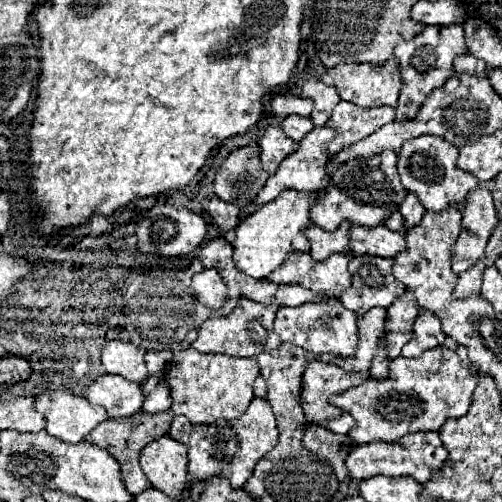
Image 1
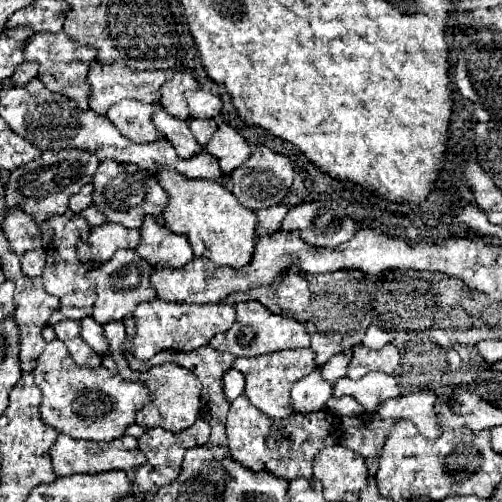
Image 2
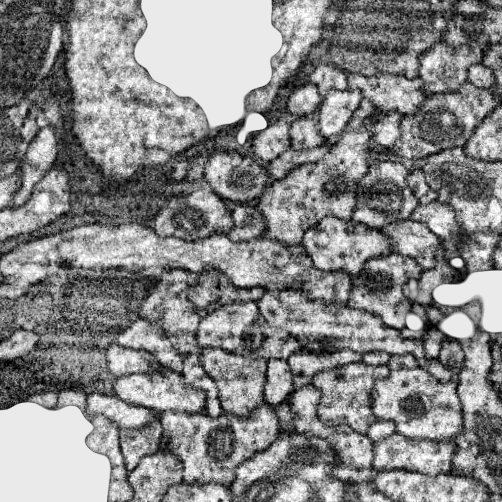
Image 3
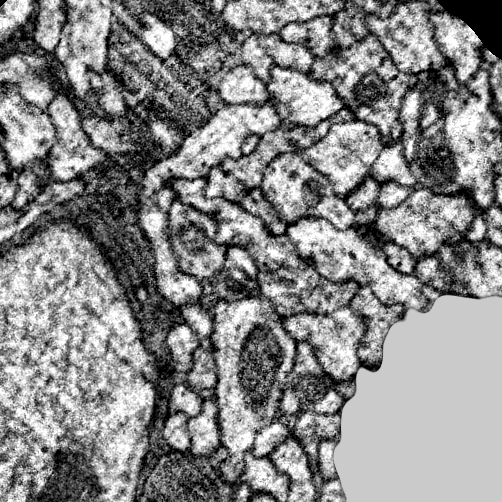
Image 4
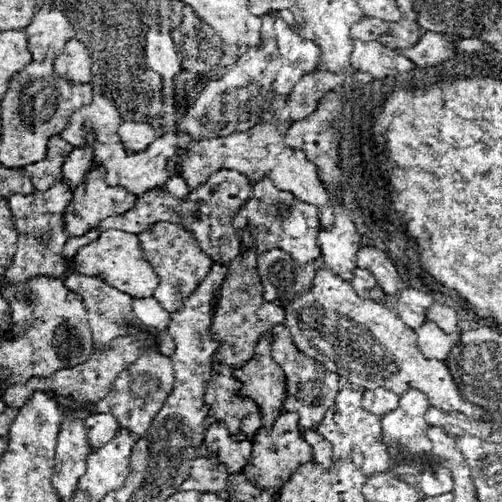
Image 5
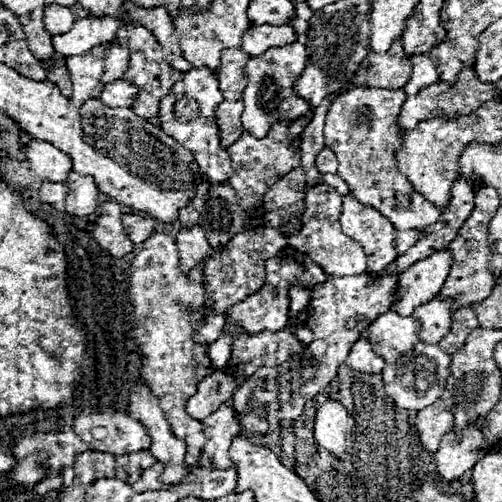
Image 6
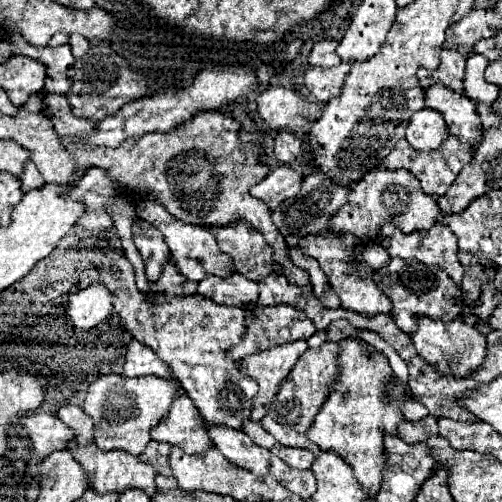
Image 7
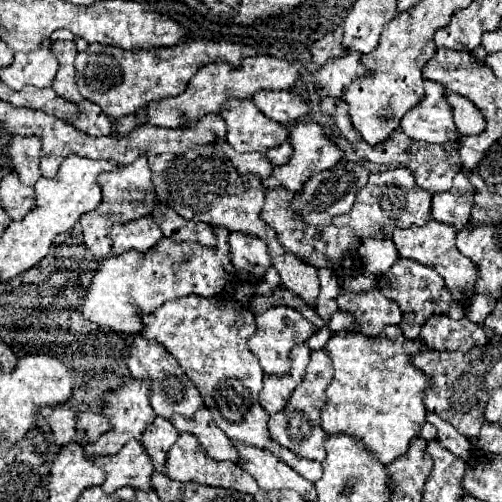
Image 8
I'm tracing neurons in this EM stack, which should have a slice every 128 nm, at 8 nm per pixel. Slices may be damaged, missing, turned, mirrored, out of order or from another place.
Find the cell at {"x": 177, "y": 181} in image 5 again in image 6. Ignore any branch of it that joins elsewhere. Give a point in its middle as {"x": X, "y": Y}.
{"x": 299, "y": 297}

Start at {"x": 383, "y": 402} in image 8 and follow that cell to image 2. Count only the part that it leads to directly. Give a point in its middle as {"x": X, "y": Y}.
{"x": 254, "y": 501}

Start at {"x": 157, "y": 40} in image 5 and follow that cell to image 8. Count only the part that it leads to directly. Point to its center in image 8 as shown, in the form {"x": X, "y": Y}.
{"x": 173, "y": 270}

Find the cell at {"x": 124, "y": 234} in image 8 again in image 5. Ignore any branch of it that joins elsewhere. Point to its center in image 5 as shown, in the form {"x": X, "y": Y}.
{"x": 259, "y": 152}

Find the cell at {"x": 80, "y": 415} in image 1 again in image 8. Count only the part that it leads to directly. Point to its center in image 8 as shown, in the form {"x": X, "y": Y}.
{"x": 217, "y": 444}

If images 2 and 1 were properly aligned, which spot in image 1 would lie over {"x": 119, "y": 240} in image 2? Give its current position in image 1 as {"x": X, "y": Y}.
{"x": 382, "y": 240}

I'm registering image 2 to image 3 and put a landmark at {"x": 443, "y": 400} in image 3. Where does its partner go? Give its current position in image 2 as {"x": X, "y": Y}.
{"x": 58, "y": 400}

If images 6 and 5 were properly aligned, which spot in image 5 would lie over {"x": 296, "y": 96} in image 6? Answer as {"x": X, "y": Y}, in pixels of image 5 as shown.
{"x": 203, "y": 406}

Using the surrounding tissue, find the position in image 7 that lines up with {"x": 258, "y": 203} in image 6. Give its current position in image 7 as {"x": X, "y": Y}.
{"x": 298, "y": 262}

